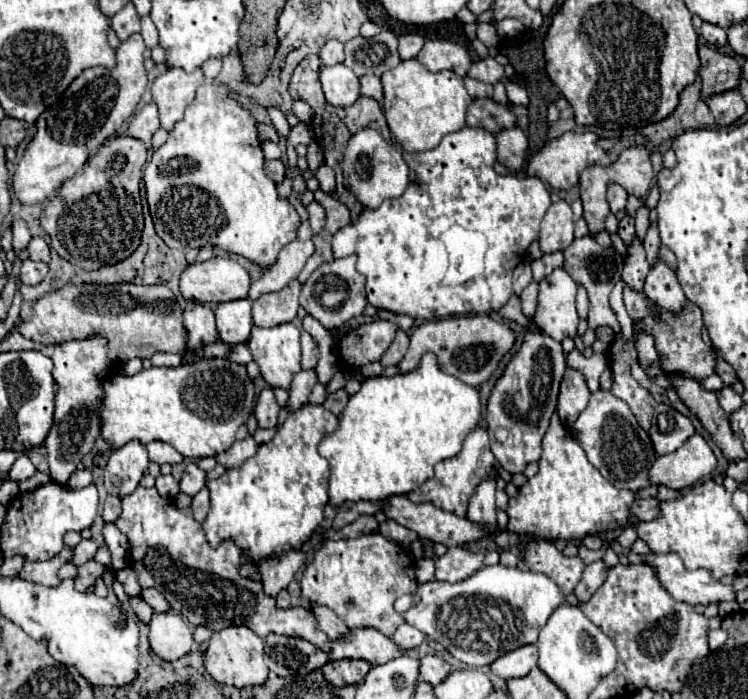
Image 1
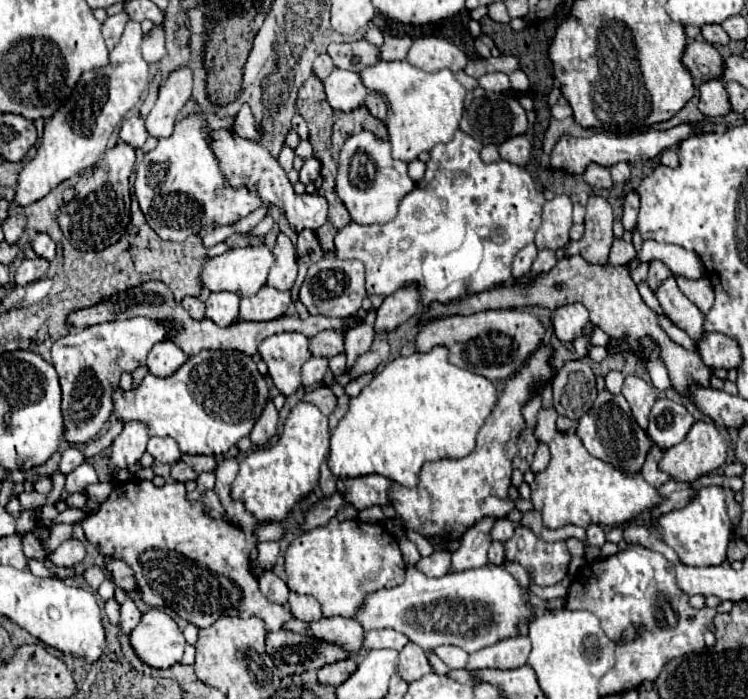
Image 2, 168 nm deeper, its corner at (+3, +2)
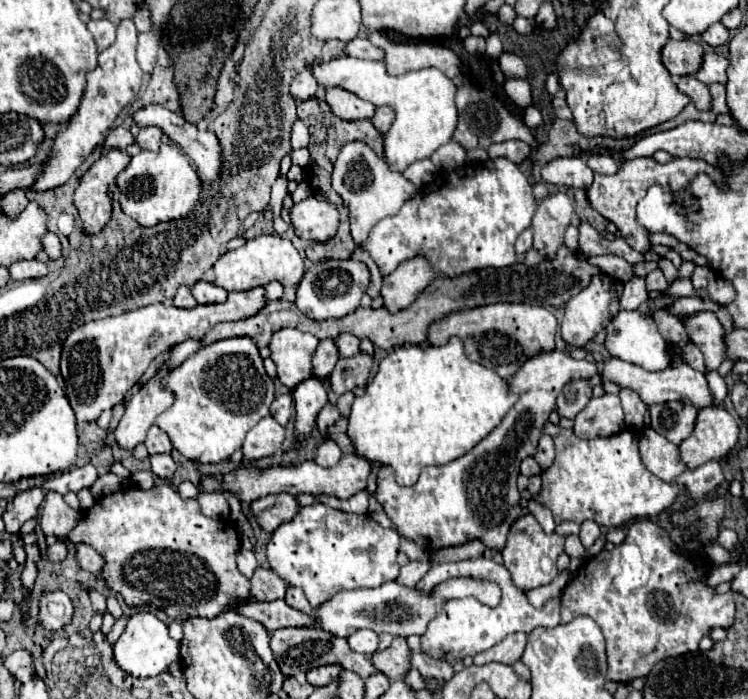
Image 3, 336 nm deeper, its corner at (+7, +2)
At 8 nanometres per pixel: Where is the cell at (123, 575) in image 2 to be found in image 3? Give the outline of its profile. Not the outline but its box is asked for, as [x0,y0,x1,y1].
[76,543,104,573]

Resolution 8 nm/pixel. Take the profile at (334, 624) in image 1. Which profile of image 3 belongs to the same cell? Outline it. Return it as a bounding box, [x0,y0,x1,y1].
[284,587,312,613]

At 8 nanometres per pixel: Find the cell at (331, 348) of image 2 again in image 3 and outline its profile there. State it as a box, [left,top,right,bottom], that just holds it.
[338,333,360,357]

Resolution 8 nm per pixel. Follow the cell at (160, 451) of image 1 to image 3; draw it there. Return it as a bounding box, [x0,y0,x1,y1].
[144,425,172,455]

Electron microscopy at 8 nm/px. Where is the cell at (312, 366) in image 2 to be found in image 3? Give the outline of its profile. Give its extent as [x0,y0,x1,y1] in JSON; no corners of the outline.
[314,339,340,377]

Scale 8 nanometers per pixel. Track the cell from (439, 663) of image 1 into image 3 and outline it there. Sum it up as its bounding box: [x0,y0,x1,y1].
[370,637,410,681]

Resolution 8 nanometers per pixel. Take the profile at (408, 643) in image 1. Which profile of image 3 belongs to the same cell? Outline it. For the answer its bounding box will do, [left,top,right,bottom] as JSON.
[348,629,378,655]

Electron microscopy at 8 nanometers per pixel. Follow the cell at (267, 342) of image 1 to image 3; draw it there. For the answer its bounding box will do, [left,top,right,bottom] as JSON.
[270,327,318,387]

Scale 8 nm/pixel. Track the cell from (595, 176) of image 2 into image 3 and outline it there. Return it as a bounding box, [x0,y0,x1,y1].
[540,157,594,189]

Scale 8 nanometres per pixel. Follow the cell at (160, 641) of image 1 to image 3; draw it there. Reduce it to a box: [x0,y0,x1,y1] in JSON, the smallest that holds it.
[114,611,180,679]

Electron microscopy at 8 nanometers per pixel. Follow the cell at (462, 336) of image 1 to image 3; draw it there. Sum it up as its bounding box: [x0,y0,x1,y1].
[430,303,556,379]

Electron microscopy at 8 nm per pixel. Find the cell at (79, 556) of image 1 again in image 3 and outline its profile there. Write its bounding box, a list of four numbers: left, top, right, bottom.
[46,541,68,561]

